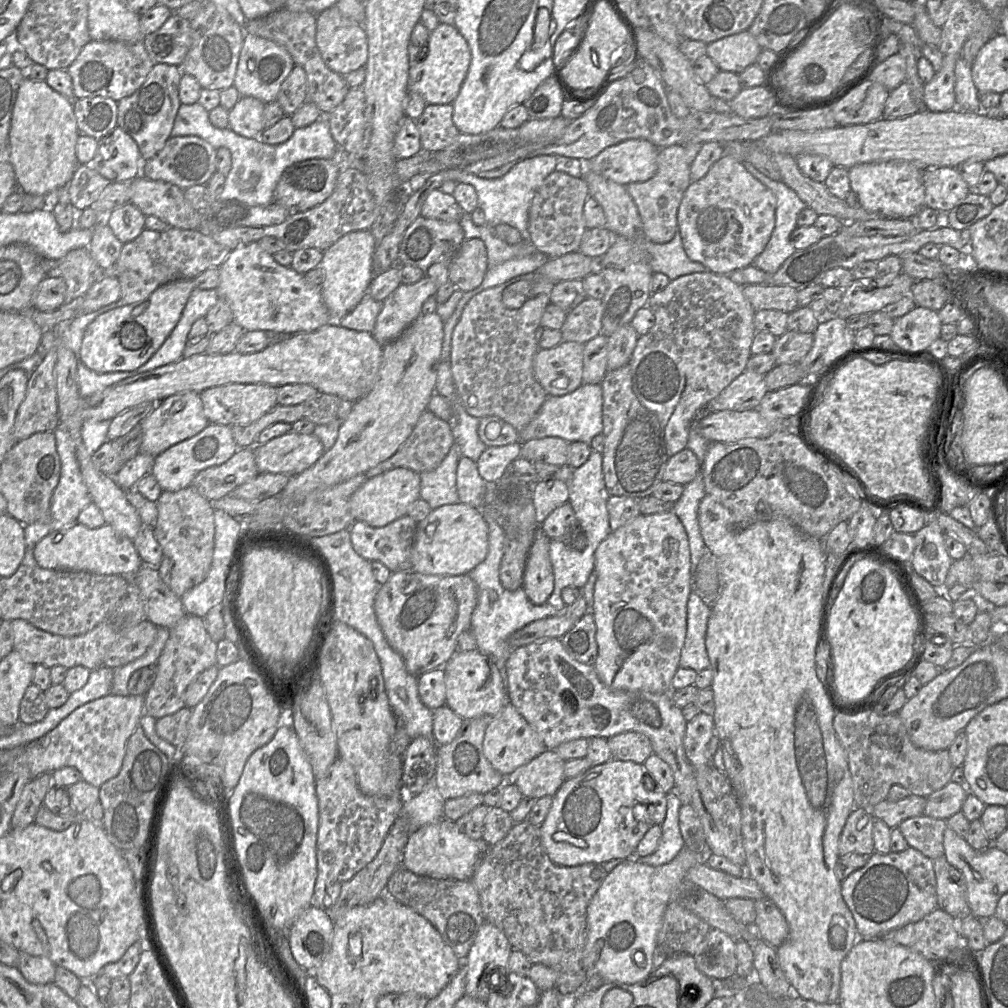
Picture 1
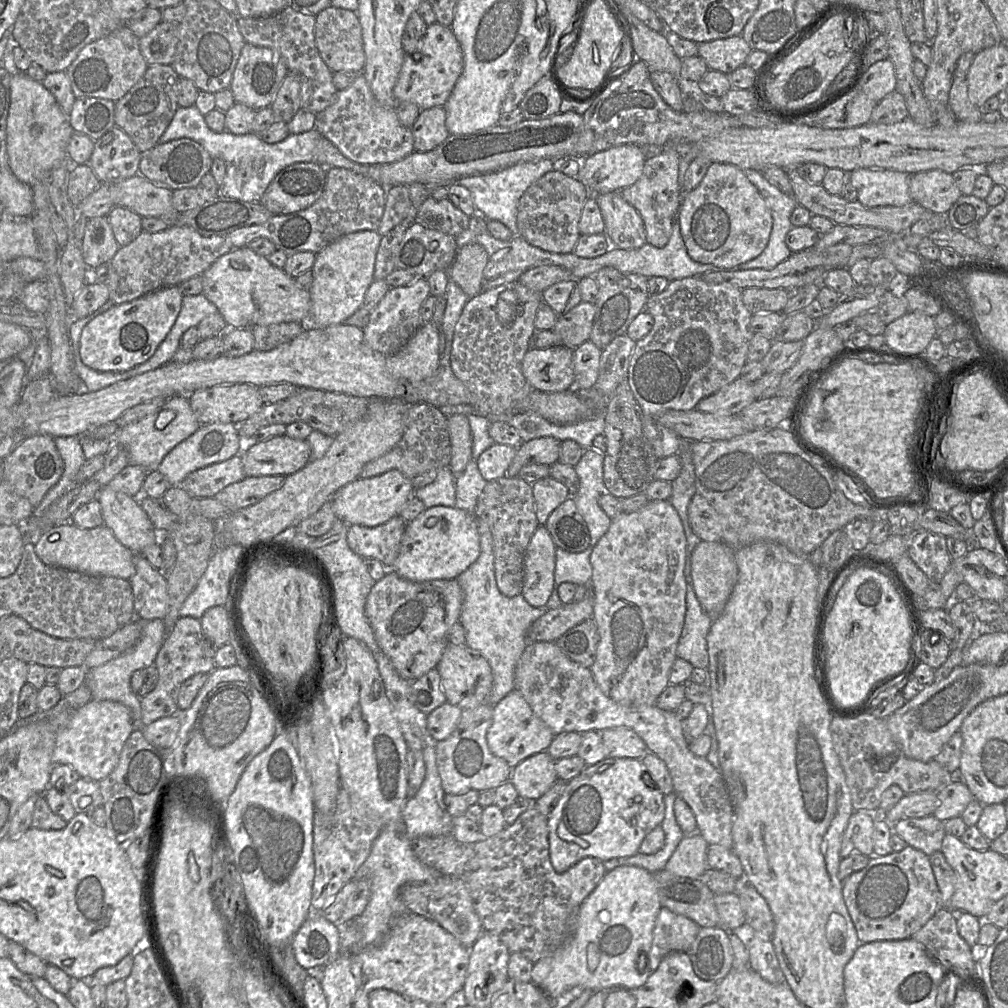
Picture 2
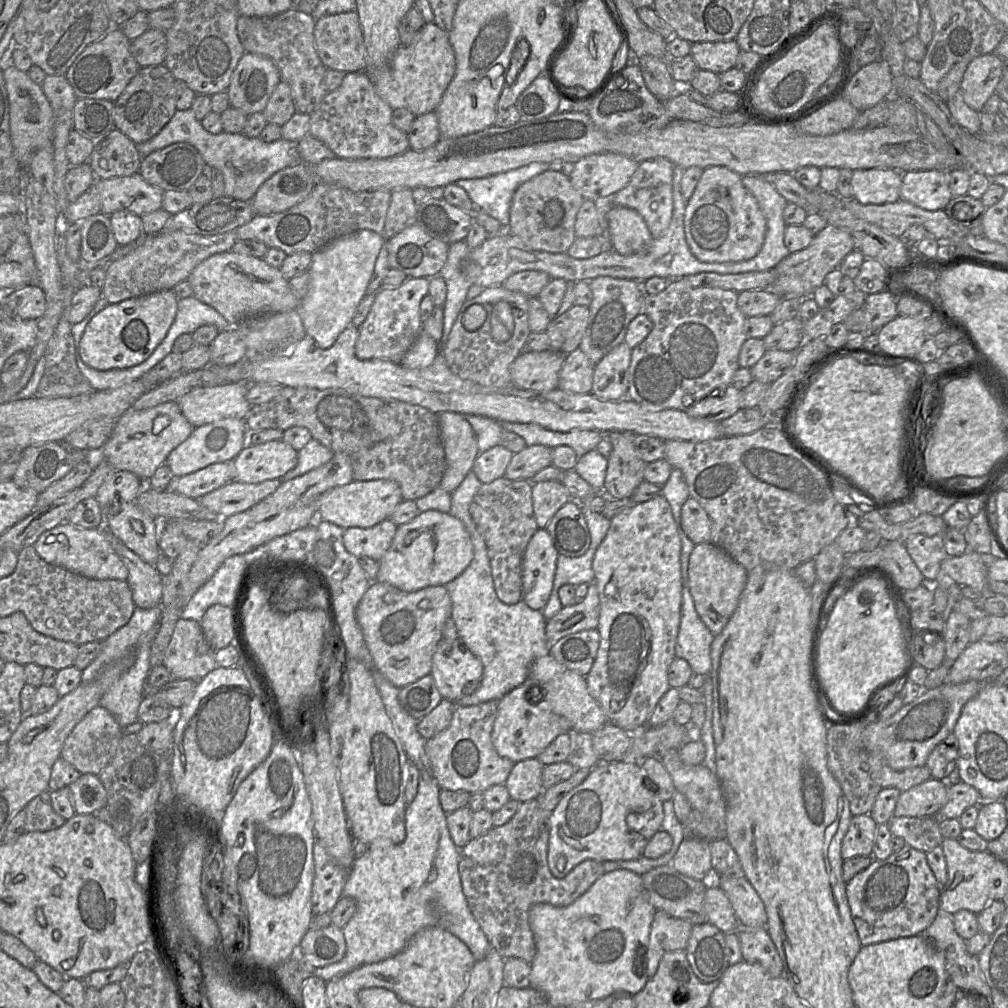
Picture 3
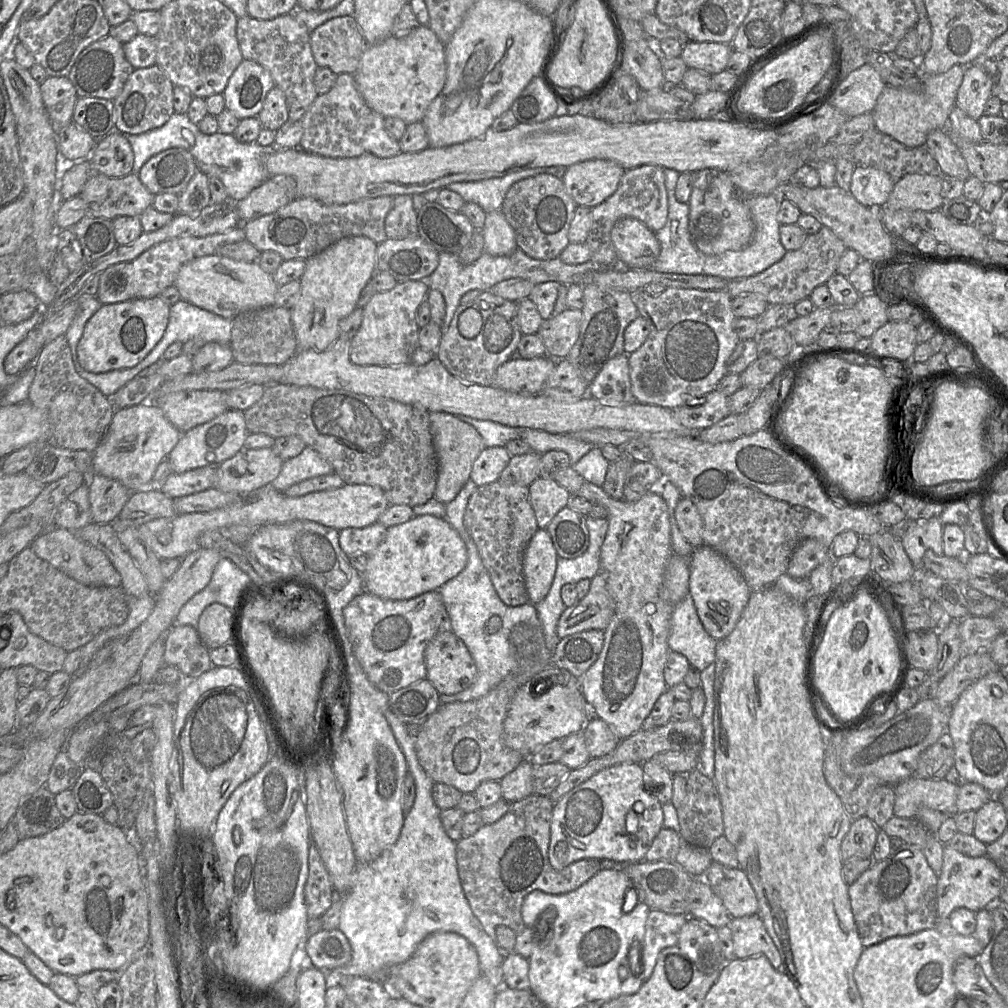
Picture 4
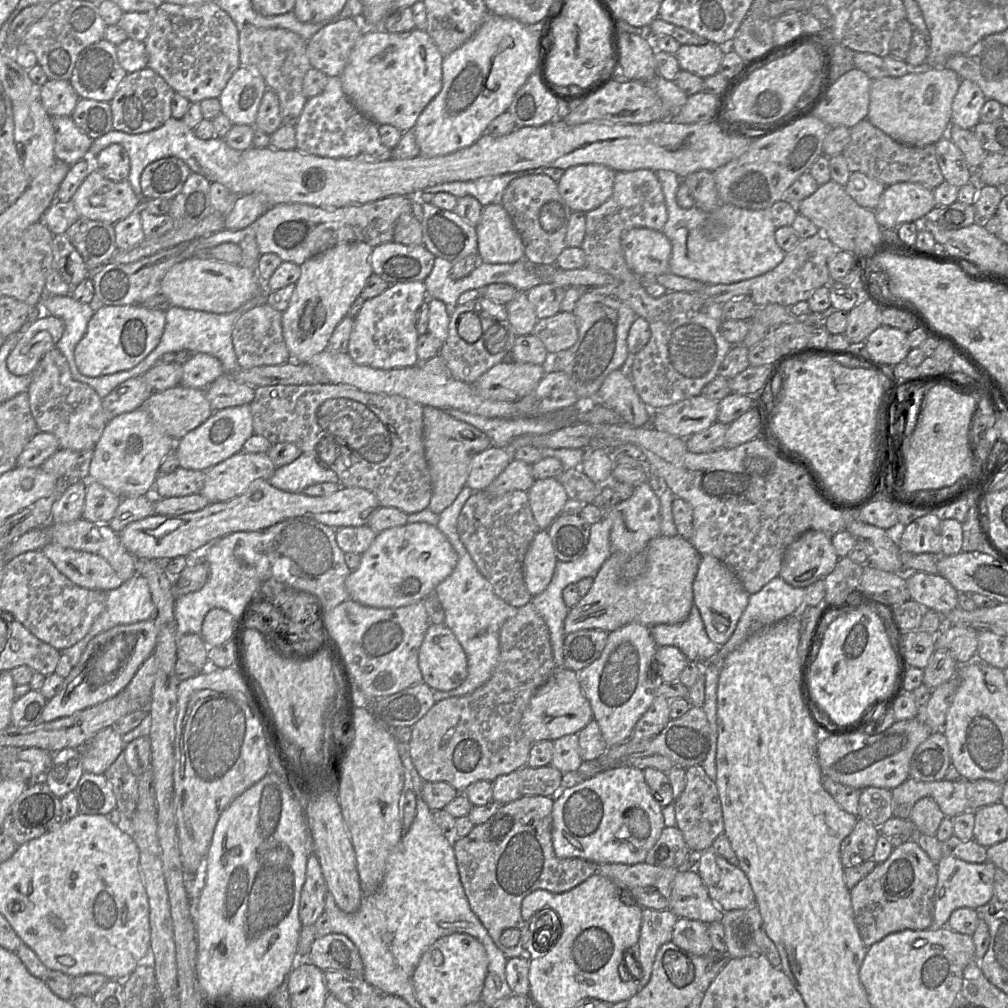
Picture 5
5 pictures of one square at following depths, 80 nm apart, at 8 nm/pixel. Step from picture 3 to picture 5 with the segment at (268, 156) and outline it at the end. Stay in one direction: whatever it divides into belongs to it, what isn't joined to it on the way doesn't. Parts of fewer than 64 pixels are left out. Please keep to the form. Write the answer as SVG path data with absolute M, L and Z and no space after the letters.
M170 117L161 127L140 134L128 134L116 131L113 128L103 136L94 139L90 148L90 160L101 150L111 144L121 145L130 159L130 171L127 177L134 193L142 199L140 176L150 163L166 158L176 157L184 161L192 172L202 175L209 182L218 182L225 186L235 196L241 195L241 179L237 173L237 165L242 152L230 148L223 138L217 136L208 139L199 139L194 130L190 129L182 119Z

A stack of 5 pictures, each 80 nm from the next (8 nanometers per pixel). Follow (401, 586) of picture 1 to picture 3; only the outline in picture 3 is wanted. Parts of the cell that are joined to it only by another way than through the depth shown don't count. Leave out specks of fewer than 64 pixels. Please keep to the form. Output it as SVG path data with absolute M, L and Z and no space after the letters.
M373 581L356 608L356 619L372 656L373 669L379 670L397 688L403 688L431 673L433 653L443 639L443 626L451 617L451 598L444 585L403 592L394 586Z

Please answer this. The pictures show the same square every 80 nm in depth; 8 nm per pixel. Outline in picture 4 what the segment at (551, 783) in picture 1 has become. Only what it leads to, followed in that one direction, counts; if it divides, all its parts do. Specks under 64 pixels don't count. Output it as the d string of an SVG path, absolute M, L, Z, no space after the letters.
M524 759L513 771L500 781L502 799L509 803L520 801L532 794L532 771L534 764Z

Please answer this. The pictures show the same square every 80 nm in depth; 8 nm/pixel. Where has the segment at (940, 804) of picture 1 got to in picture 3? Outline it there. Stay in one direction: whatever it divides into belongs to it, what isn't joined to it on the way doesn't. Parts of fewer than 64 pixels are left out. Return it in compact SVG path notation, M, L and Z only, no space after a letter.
M960 782L955 785L949 785L948 794L947 794L947 802L941 808L939 813L936 816L925 816L925 817L939 817L940 819L959 819L962 813L969 807L974 805L979 805L982 802L980 793L972 786Z

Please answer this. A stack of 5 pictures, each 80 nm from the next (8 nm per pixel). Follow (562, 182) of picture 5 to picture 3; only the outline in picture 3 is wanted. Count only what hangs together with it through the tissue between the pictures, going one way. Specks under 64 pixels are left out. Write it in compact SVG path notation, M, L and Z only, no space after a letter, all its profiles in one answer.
M613 152L591 154L574 164L569 179L585 200L602 203L629 183L638 165Z

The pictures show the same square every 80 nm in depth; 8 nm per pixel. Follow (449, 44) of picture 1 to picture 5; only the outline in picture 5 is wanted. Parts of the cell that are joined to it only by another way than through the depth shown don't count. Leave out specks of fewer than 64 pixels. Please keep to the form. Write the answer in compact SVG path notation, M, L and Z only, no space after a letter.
M364 29L357 40L348 63L340 74L342 89L352 104L376 124L388 124L403 133L413 129L416 121L428 103L442 88L442 61L444 56L425 30L390 33L384 29Z

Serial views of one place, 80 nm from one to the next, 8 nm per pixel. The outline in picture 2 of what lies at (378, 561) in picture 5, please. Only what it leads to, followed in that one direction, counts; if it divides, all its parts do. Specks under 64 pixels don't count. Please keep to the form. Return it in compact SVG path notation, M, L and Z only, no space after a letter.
M434 506L407 522L399 555L388 570L413 582L456 579L479 555L480 536L476 517L457 507Z

